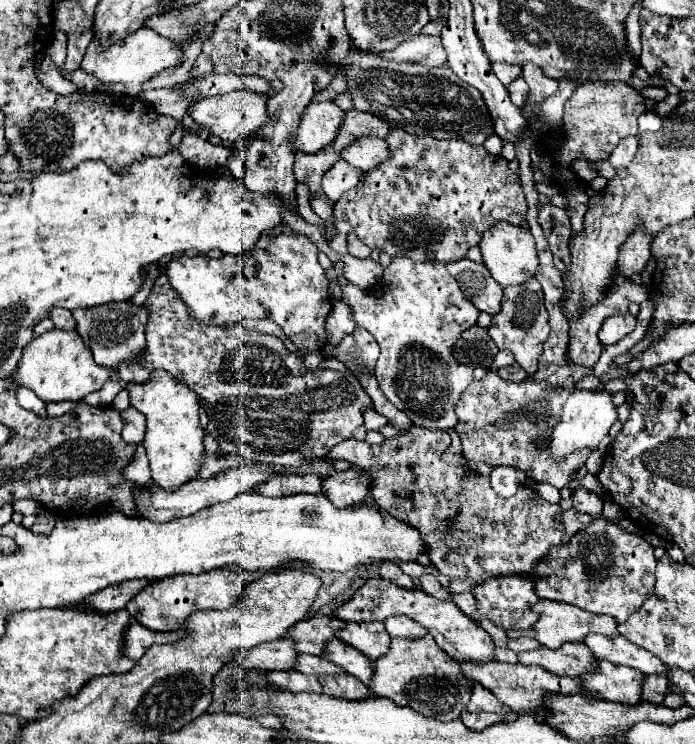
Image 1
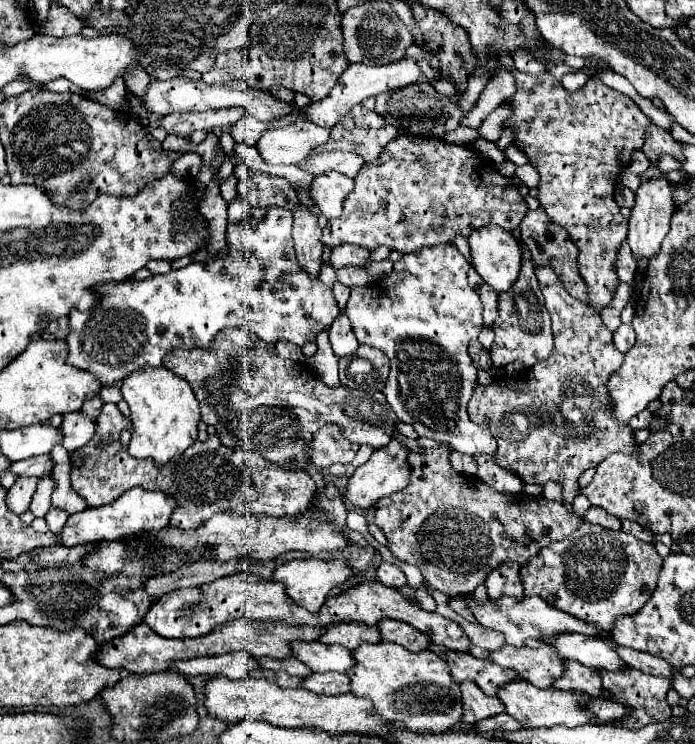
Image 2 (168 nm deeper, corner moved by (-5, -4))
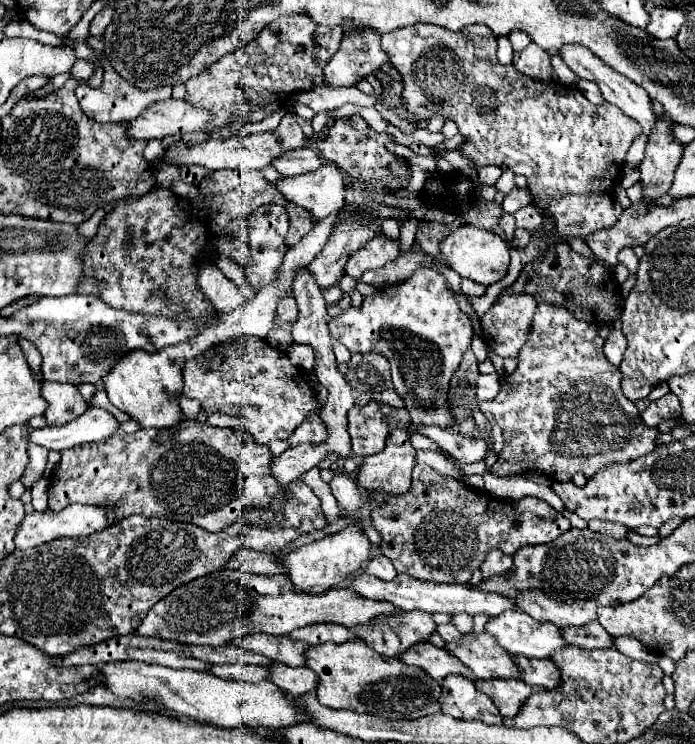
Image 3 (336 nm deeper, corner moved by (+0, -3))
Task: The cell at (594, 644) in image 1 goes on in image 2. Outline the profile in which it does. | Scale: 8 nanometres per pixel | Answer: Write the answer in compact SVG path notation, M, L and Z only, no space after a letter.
M563 633L563 635L557 635L555 639L549 639L549 643L555 645L561 657L579 661L589 667L609 669L609 671L629 669L629 665L619 657L617 643L613 643L611 637L599 639L599 637L589 637L581 633Z

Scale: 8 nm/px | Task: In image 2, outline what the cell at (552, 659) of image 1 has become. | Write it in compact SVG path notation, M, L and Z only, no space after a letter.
M529 641L527 647L513 647L507 645L503 649L497 649L491 653L489 661L501 667L515 669L521 679L527 679L529 683L547 689L553 685L561 673L565 673L567 661L563 657L557 657L549 645L541 645L537 641Z

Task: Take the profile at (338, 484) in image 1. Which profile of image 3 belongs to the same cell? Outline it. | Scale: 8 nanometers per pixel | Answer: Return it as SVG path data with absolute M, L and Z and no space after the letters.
M396 428L388 436L384 452L364 458L356 482L368 492L404 494L410 488L414 466L416 450L410 444L410 432L406 428Z

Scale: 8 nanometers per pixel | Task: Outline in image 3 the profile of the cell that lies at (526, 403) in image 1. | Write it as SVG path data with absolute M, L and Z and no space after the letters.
M538 304L532 332L528 334L528 344L520 348L516 370L506 378L507 382L502 382L502 390L494 400L480 402L480 410L490 412L504 432L504 452L498 454L496 464L490 468L494 476L538 472L554 476L552 480L556 482L568 482L576 472L584 472L586 478L592 478L612 462L636 460L658 446L658 428L648 428L636 404L622 394L622 374L608 364L602 346L604 338L594 324L576 320L566 308Z

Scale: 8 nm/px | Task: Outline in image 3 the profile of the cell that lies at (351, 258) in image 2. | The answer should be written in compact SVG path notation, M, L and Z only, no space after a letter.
M380 232L380 236L374 236L372 240L368 240L368 244L364 244L350 256L346 274L352 278L360 278L366 270L382 268L388 262L396 260L400 254L400 240L392 240L384 232Z

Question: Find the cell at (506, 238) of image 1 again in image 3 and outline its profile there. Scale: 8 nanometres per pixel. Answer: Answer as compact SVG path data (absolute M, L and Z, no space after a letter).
M470 224L456 228L452 234L448 234L440 242L440 256L444 256L444 260L448 260L448 266L454 272L458 272L462 278L470 278L484 286L490 286L494 282L502 280L506 276L506 270L510 264L510 250L504 244L504 240L488 230L480 230Z

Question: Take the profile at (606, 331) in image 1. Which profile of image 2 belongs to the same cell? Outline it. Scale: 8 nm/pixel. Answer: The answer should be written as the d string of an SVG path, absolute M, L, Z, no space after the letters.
M621 325L621 327L613 333L613 345L615 345L621 353L627 353L627 351L633 347L633 341L635 341L635 333L633 333L631 325Z

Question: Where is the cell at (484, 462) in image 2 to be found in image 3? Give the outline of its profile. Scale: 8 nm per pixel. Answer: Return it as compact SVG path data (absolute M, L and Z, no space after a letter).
M408 422L410 432L418 432L430 440L434 440L442 450L446 450L450 456L454 456L460 464L472 464L485 459L488 445L484 440L476 438L464 438L460 434L450 434L444 428L424 428L424 424L412 424Z

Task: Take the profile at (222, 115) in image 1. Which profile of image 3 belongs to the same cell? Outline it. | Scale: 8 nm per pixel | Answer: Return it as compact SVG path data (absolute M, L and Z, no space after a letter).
M164 100L160 104L152 104L148 112L142 112L136 120L128 122L126 132L128 138L150 140L164 138L172 134L188 134L202 130L210 120L208 110L194 108L186 100Z

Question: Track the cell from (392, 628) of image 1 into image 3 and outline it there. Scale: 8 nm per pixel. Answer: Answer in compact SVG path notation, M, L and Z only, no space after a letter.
M398 612L380 614L368 624L354 626L354 632L372 650L382 656L398 656L410 646L424 642L432 634L436 622L430 612Z

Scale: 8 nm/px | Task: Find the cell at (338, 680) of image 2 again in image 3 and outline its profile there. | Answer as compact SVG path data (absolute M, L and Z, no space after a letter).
M274 662L268 666L268 672L270 672L270 682L274 682L282 692L292 696L306 694L318 686L316 674L304 666L292 668L292 666Z

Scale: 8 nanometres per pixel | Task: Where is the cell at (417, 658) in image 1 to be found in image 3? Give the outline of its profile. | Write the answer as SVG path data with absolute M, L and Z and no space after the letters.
M360 638L344 644L310 646L304 656L304 666L318 676L318 700L328 708L346 708L388 720L416 720L440 712L440 684L436 680L416 666L402 664L398 658L378 656Z

